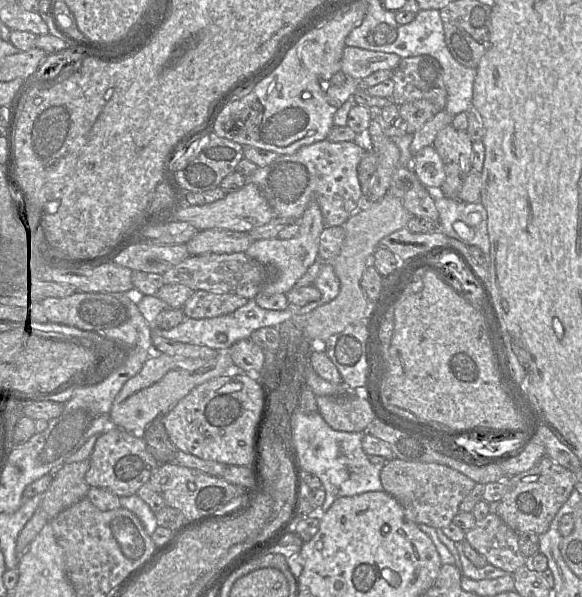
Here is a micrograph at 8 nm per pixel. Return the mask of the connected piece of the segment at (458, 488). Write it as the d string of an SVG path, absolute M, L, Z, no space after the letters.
M399 458L387 460L380 472L380 479L383 490L398 501L407 520L436 529L452 522L459 512L460 503L476 485L472 479L446 465Z

